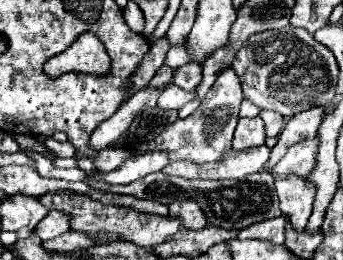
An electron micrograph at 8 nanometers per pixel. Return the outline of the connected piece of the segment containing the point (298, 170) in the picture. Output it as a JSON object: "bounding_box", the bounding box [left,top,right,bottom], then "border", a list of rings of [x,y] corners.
{"bounding_box":[270,138,318,176],"border":[[[318,138],[298,142],[290,146],[290,150],[284,154],[284,158],[270,170],[274,176],[308,176],[316,164],[316,152],[318,152]]]}

